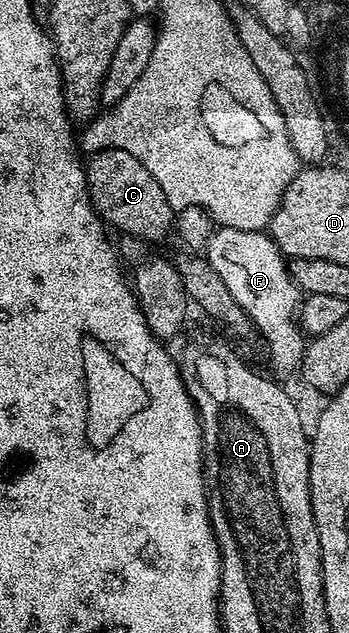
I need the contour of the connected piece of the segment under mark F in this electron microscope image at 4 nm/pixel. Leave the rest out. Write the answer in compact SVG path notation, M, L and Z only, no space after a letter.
M218 227L205 241L203 255L211 262L215 274L223 278L223 286L231 290L231 298L249 316L256 335L266 340L265 348L274 370L280 374L298 371L307 343L297 321L303 293L289 272L285 253L268 231Z

